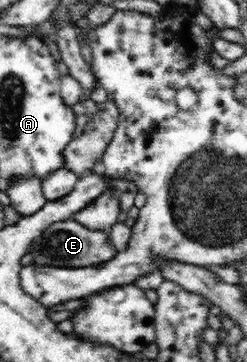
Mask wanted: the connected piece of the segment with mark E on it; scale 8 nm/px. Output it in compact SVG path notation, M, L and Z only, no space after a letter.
M63 220L52 223L36 238L29 252L34 256L33 263L46 267L91 267L107 262L116 255L116 248L107 241L108 231L91 230L77 220Z

